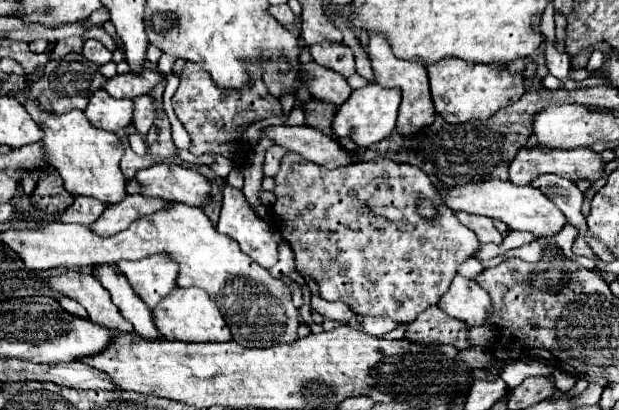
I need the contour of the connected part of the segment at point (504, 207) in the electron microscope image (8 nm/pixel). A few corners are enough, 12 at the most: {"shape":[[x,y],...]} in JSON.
{"shape":[[511,181],[453,187],[453,211],[553,237],[565,215],[539,189]]}

